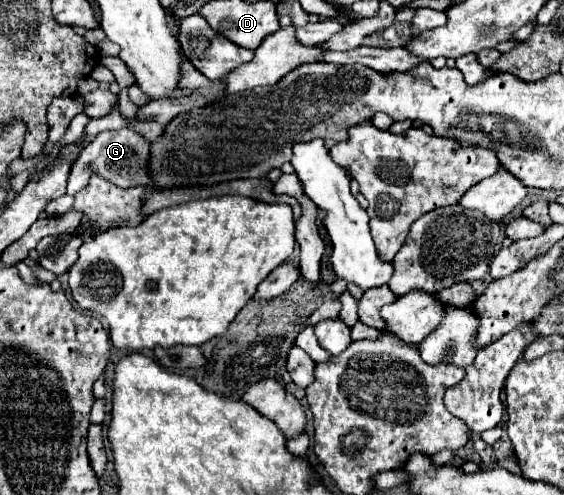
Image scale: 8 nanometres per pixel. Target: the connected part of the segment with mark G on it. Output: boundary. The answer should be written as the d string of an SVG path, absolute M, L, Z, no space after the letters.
M126 127L116 131L102 131L72 163L70 175L68 175L68 195L76 195L82 187L86 187L92 171L120 187L130 187L140 183L146 185L150 181L146 165L148 165L148 141L140 133Z

